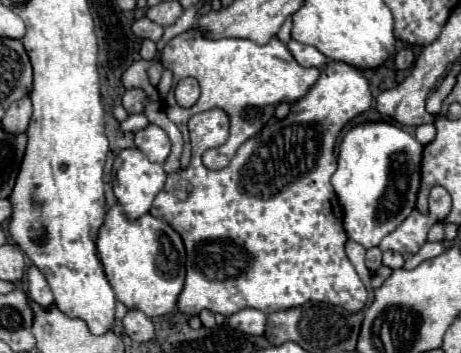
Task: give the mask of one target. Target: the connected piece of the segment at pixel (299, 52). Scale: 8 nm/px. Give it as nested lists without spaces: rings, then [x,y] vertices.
[[[290,39],[288,49],[290,49],[290,53],[294,53],[294,57],[296,57],[296,61],[298,61],[300,65],[322,67],[322,65],[328,61],[328,59],[326,59],[316,47],[312,47],[312,45],[304,45],[304,43],[298,43],[298,41],[294,41],[294,39]]]

